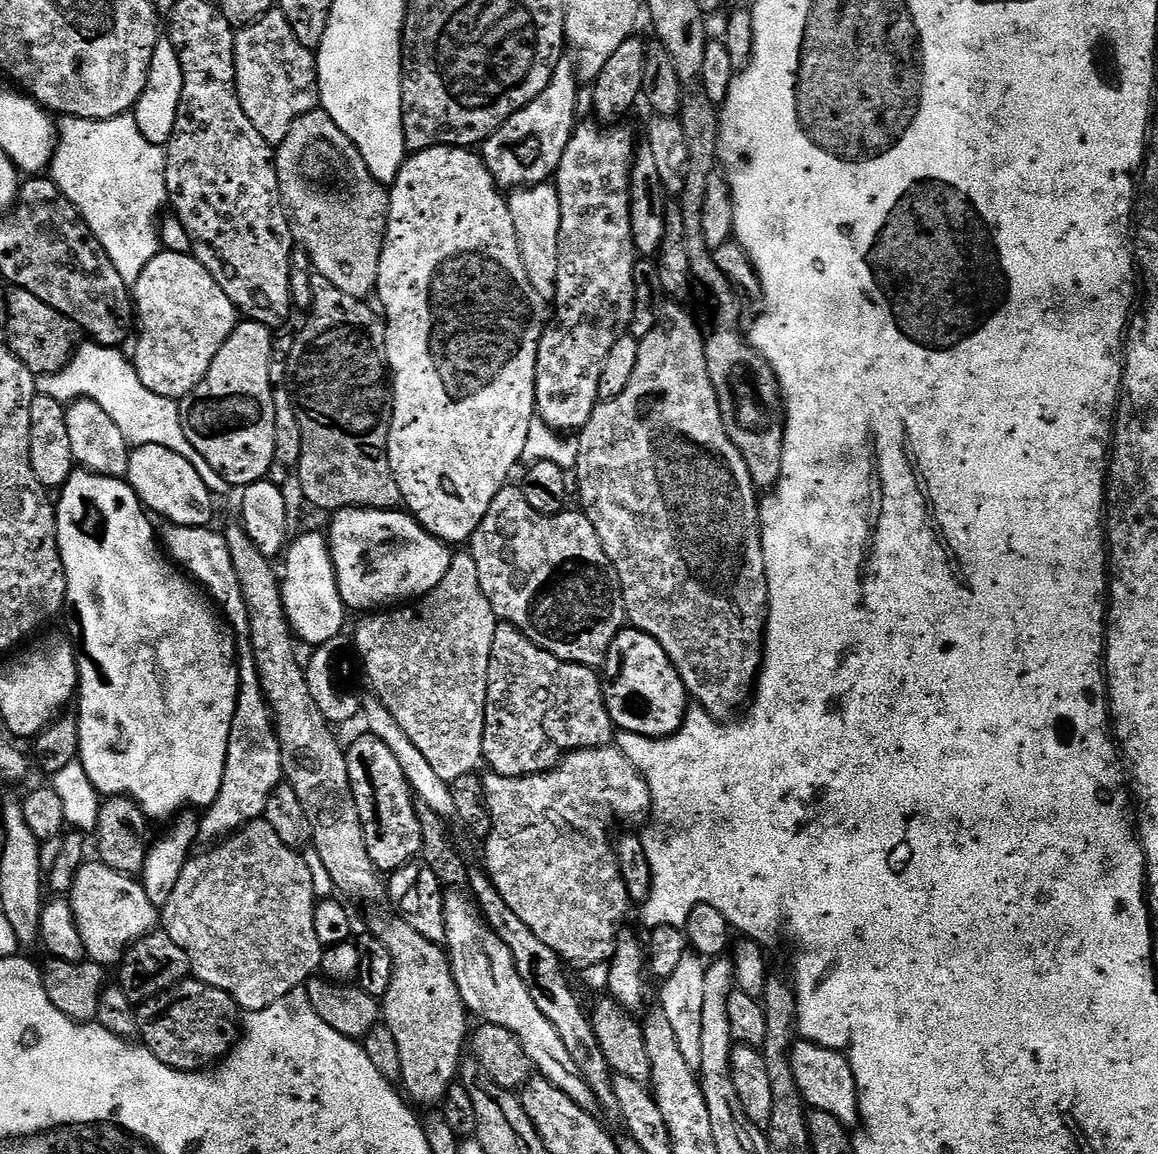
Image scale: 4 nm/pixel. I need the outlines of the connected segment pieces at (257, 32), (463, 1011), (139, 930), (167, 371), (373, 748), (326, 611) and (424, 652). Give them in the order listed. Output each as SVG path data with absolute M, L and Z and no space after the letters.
M278 10L267 12L254 23L236 32L234 46L234 66L236 67L236 93L240 99L242 110L250 122L254 122L254 130L266 143L279 146L290 134L290 126L302 114L317 111L320 103L320 90L316 86L316 57L313 49L302 46L298 38L294 38L294 30L290 30L290 22Z
M391 919L380 920L370 928L371 935L377 936L386 946L386 950L390 950L392 959L392 981L388 992L382 997L382 1024L390 1030L390 1034L394 1034L394 1042L398 1042L398 1058L402 1062L400 1080L402 1085L404 1084L403 1091L407 1099L413 1105L439 1105L448 1087L457 1079L460 1051L465 1051L466 1041L470 1036L470 1027L468 1028L470 1013L456 985L447 951L441 945L430 942L428 938L422 938L422 934L411 929L404 920Z
M85 862L80 867L78 878L74 878L70 903L85 957L93 964L119 965L128 947L158 924L158 910L154 902L146 898L143 883L101 862Z
M162 250L149 262L146 270L142 270L134 285L134 320L138 325L136 353L131 353L130 359L136 366L138 378L142 378L142 386L146 386L146 390L154 390L154 394L162 394L162 398L179 401L190 395L202 378L206 378L210 362L214 362L218 350L222 350L222 342L226 342L236 328L238 313L234 302L226 298L210 270L206 270L195 256Z
M363 735L346 748L350 786L364 827L370 862L374 862L377 872L391 874L406 863L411 852L413 855L422 838L422 826L418 822L412 787L406 782L406 774L402 774L402 766L398 766L398 758L394 758L390 746L377 736Z
M306 532L297 535L287 545L288 561L284 564L284 572L282 568L280 593L288 615L288 625L293 633L301 641L304 639L311 646L319 646L345 631L346 609L340 597L340 587L336 581L336 571L332 565L332 555L328 552L325 533Z
M460 550L453 555L446 578L442 578L427 596L419 597L407 606L365 615L361 620L364 621L356 628L356 652L376 691L373 692L375 699L380 700L394 722L398 722L406 738L418 748L418 754L430 762L438 778L451 782L476 772L484 759L482 738L488 667L498 621L490 602L482 594L471 551Z

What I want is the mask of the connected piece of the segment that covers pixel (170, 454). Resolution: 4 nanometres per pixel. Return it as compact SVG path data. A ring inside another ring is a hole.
M166 446L133 447L128 458L127 482L136 491L136 497L149 513L157 512L165 516L169 525L178 527L207 528L212 520L212 500L214 493L198 478L198 470L182 458L182 454L174 454L174 450L166 450Z

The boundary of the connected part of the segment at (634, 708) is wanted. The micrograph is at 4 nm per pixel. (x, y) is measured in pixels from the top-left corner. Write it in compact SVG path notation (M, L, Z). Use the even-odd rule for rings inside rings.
M628 626L619 632L608 651L608 657L602 665L602 680L604 685L604 701L613 725L624 732L632 732L636 738L670 738L682 726L684 714L690 707L688 691L684 689L678 670L670 662L666 650L658 646L650 634L639 632L637 628Z

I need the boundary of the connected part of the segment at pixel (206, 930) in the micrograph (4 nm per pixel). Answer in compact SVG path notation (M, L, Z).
M263 818L252 820L245 828L233 832L231 836L209 848L212 848L209 852L204 852L201 856L193 855L186 862L186 866L178 878L178 886L174 886L174 894L170 894L170 902L166 902L166 906L162 910L162 931L170 934L170 938L174 938L174 942L178 942L178 946L182 946L182 950L188 955L190 972L195 979L230 994L236 999L241 1009L257 1012L278 1002L286 994L293 992L295 988L304 986L321 971L326 948L320 944L317 931L314 930L318 899L315 896L314 884L311 882L310 869L303 861L301 853L295 848L286 846L282 842L282 838L278 838L278 834L274 834L274 826L270 826L268 821Z

